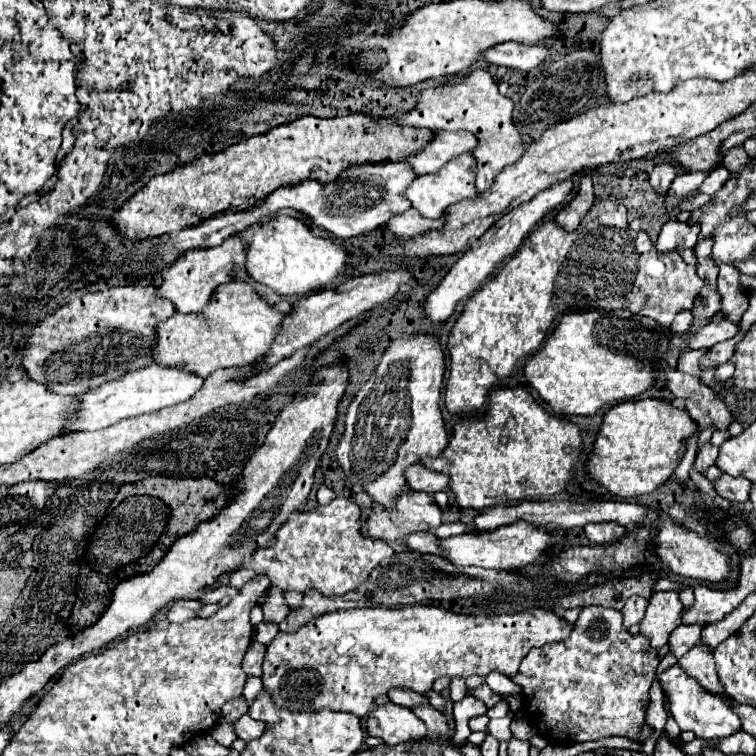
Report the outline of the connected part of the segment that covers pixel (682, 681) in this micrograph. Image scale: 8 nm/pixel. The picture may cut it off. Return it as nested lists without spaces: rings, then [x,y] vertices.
[[[680,666],[668,668],[660,674],[660,684],[664,692],[670,696],[670,712],[678,722],[680,730],[692,730],[696,738],[726,738],[740,730],[740,718],[728,708],[730,704],[722,700],[722,696],[706,692],[694,678],[690,678]]]

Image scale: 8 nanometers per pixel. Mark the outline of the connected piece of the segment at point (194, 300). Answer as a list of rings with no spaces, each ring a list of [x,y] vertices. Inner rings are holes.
[[[234,234],[228,240],[224,240],[220,246],[214,248],[194,248],[184,252],[164,274],[162,274],[162,286],[160,296],[172,300],[178,312],[202,312],[208,306],[208,300],[212,300],[212,292],[220,284],[228,284],[236,280],[236,268],[240,266],[240,260],[244,260],[246,244],[244,240]]]

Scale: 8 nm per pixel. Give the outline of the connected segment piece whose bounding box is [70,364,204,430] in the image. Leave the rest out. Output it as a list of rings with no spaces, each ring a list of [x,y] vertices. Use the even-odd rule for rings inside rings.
[[[152,364],[140,368],[136,372],[128,372],[120,380],[112,380],[96,390],[88,390],[82,394],[82,408],[78,416],[72,420],[72,430],[100,430],[124,420],[128,416],[140,416],[146,412],[158,412],[166,406],[176,406],[180,402],[190,400],[204,384],[202,376],[188,372],[184,368],[160,368],[160,364]]]

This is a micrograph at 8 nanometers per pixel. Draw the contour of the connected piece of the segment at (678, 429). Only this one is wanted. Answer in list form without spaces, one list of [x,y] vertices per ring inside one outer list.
[[[628,400],[616,404],[604,414],[594,442],[594,456],[588,460],[588,472],[614,496],[632,498],[650,494],[674,474],[676,466],[682,462],[688,440],[696,432],[696,420],[672,402]]]

